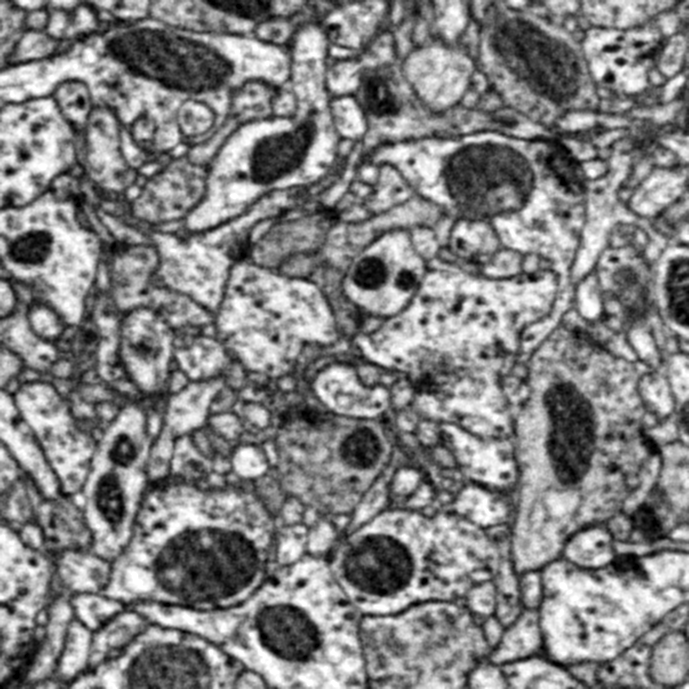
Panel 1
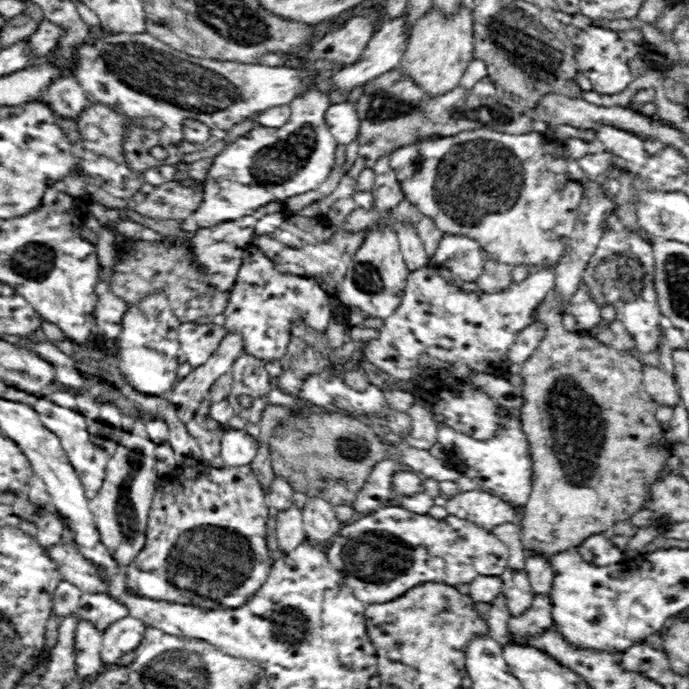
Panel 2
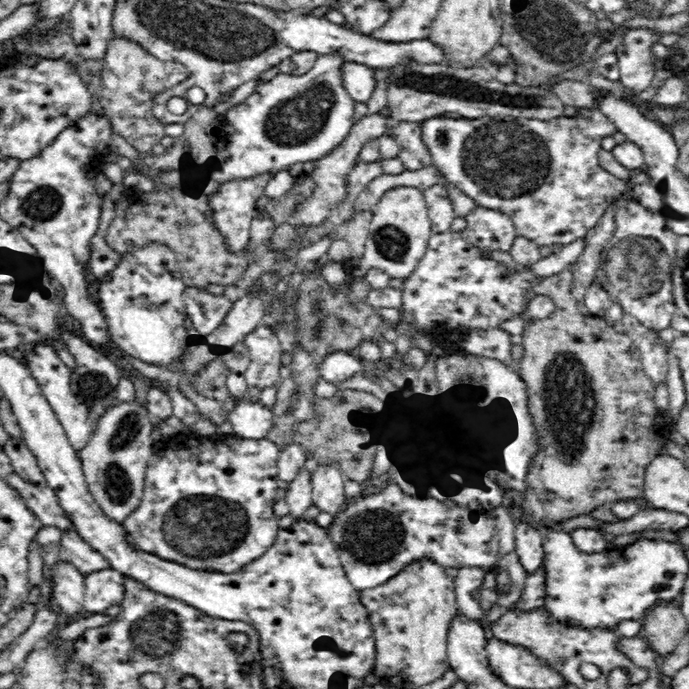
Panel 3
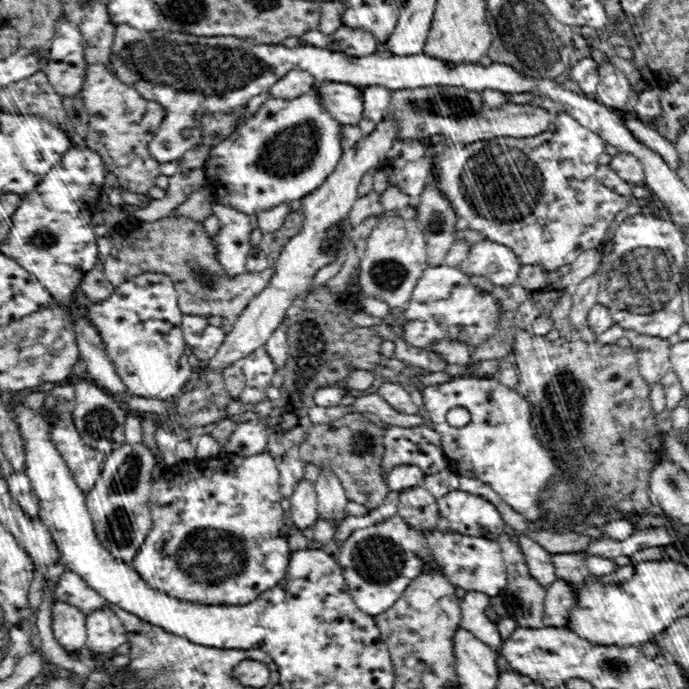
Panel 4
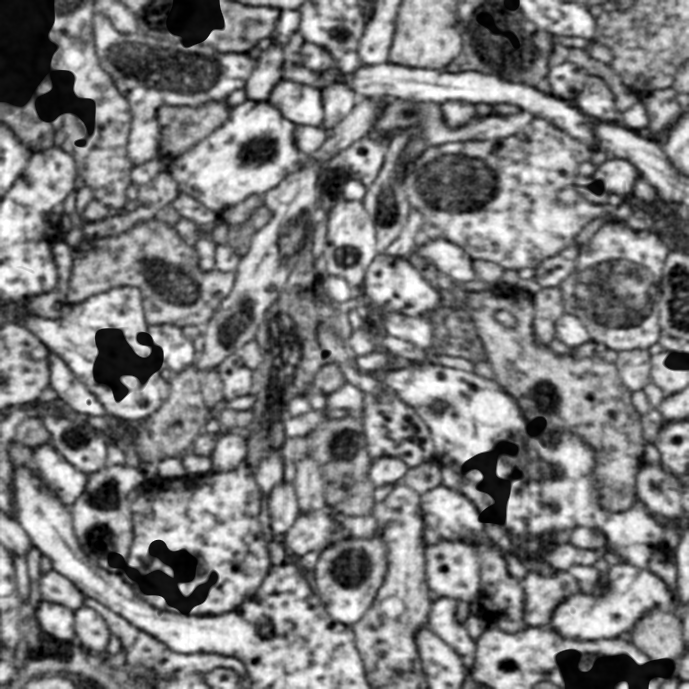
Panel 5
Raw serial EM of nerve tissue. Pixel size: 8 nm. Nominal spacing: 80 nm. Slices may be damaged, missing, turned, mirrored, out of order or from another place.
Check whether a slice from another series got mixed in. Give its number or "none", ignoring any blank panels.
none

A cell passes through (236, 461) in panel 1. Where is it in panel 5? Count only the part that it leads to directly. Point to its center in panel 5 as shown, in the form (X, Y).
(230, 450)

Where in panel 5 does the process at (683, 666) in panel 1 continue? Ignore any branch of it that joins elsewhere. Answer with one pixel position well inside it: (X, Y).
(661, 637)

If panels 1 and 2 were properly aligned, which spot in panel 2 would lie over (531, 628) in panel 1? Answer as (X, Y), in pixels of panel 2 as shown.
(537, 619)

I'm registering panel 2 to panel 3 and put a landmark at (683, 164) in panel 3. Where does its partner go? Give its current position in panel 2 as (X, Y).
(658, 170)

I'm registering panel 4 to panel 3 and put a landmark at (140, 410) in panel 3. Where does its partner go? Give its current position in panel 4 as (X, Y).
(142, 440)

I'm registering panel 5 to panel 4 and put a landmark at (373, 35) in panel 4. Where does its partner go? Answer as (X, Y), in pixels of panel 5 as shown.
(335, 44)

